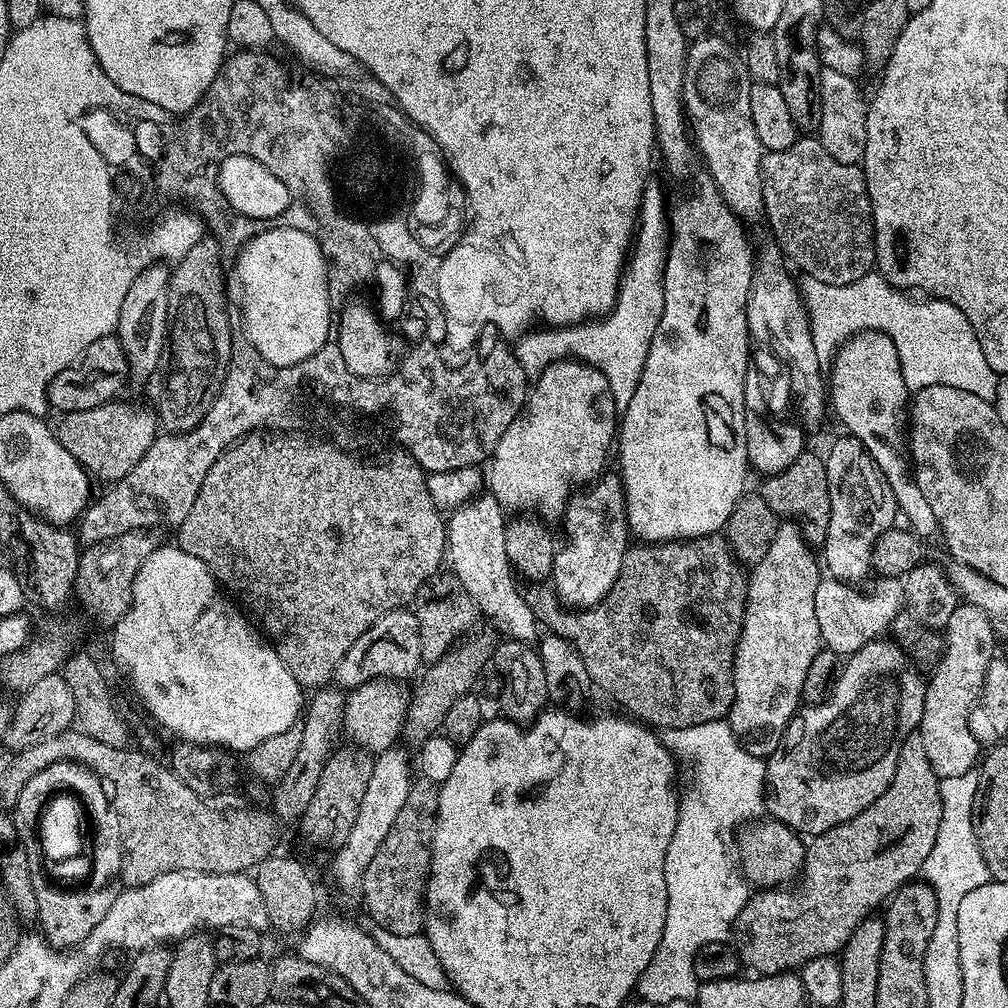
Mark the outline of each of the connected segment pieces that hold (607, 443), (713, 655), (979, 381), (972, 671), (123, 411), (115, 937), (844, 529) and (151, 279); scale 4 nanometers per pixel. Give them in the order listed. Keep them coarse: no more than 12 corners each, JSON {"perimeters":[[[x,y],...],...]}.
{"perimeters":[[[555,360],[498,438],[505,509],[559,521],[605,471],[610,382]],[[723,535],[636,542],[610,594],[526,599],[625,713],[725,719],[748,576]],[[876,270],[799,277],[814,350],[881,332],[909,393],[958,386],[995,401],[998,373],[949,300]],[[957,603],[918,729],[941,780],[976,768],[970,730],[998,637]],[[122,399],[65,412],[58,442],[97,481],[142,462],[157,413]],[[174,870],[113,895],[96,938],[60,949],[75,984],[143,950],[266,916],[247,872]],[[858,438],[824,456],[827,575],[859,585],[872,547],[898,520]],[[167,263],[128,285],[116,332],[144,380],[166,356]]]}

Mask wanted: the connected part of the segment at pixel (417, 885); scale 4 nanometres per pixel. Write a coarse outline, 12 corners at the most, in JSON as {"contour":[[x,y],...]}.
{"contour":[[413,779],[362,897],[376,928],[424,931],[440,789]]}

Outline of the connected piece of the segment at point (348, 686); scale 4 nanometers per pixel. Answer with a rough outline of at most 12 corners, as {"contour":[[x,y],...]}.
{"contour":[[392,608],[346,650],[334,680],[408,682],[421,668],[415,611]]}

